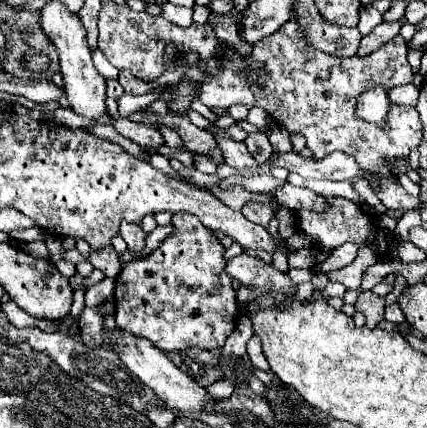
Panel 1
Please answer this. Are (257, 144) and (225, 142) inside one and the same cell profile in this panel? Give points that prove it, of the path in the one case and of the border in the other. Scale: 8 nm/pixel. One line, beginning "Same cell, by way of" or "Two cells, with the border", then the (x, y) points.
Two cells, with the border (244, 142), (247, 144), (247, 149), (249, 150), (249, 153), (251, 153), (251, 155), (253, 156), (256, 163), (258, 163), (259, 166)

